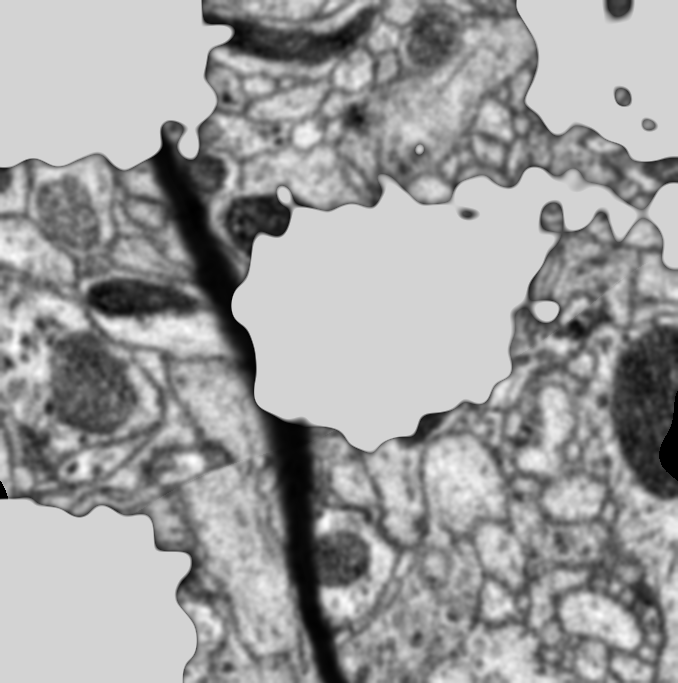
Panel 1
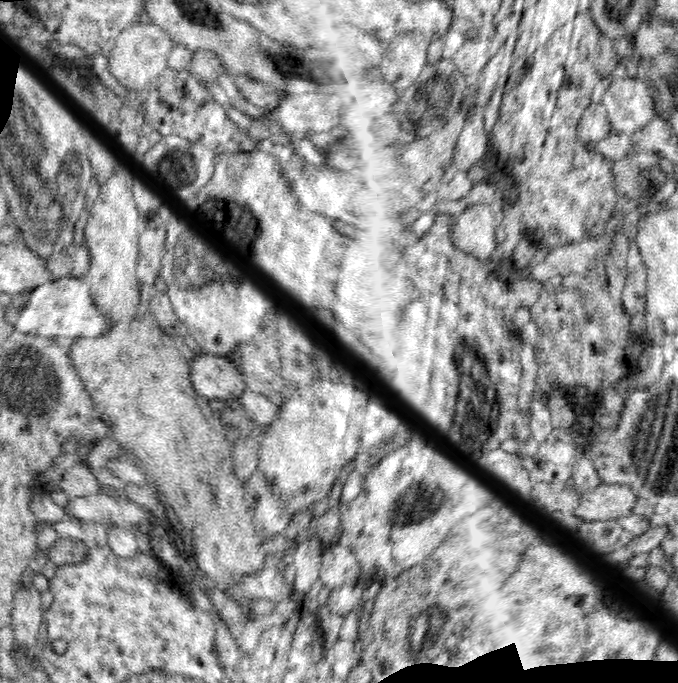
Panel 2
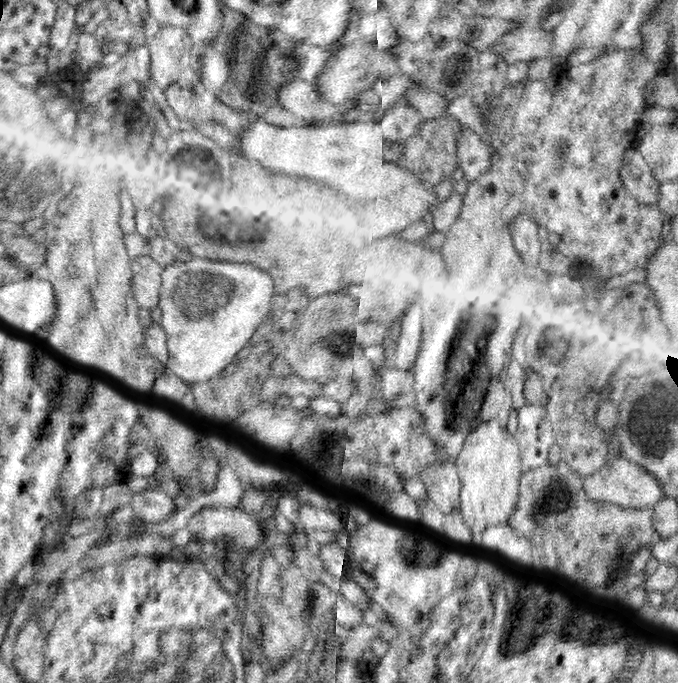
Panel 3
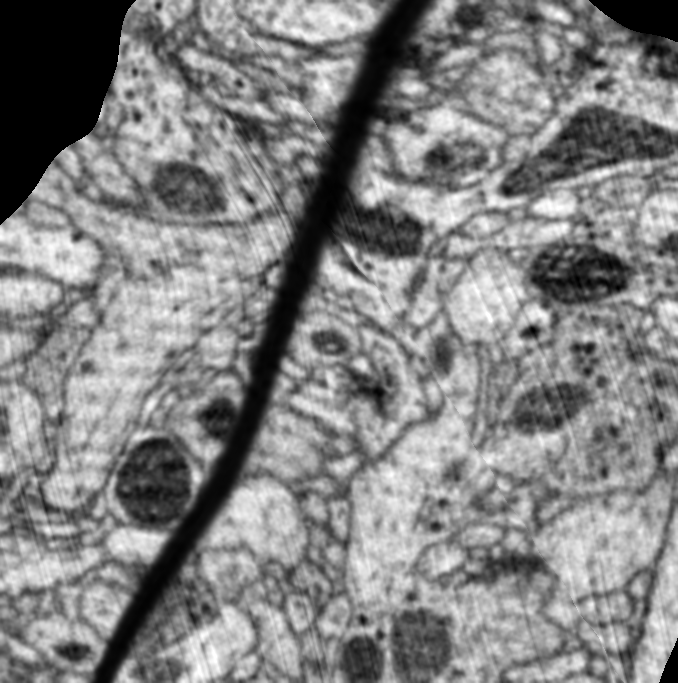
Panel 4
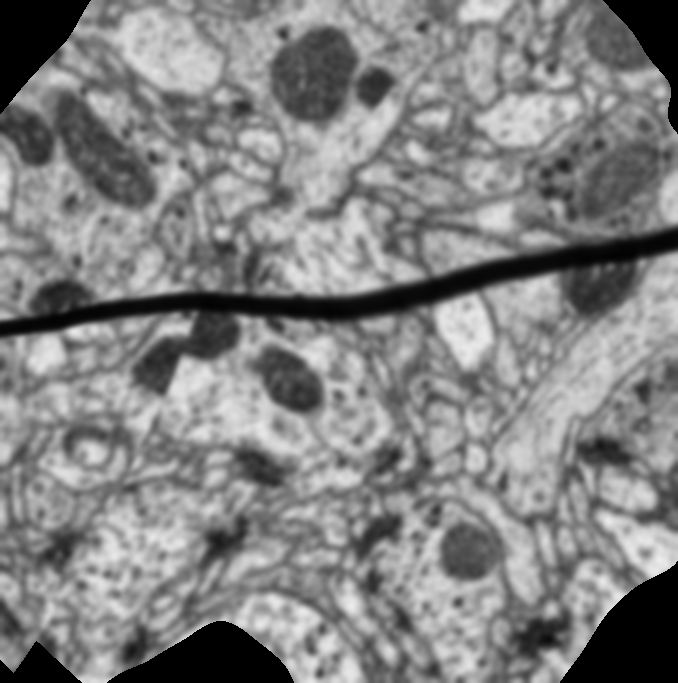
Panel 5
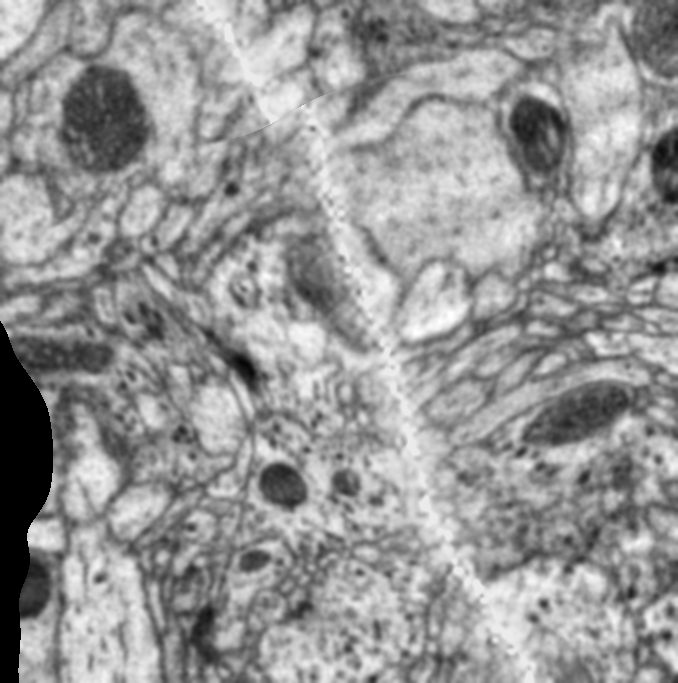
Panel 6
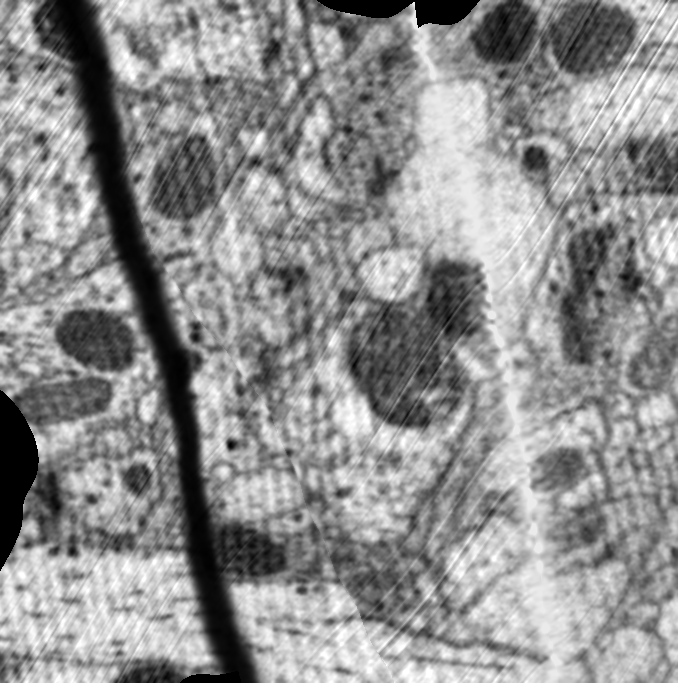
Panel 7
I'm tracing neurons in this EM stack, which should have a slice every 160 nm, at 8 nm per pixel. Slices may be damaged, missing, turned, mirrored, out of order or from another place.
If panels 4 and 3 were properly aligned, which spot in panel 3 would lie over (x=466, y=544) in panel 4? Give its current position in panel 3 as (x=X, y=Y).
(x=548, y=271)

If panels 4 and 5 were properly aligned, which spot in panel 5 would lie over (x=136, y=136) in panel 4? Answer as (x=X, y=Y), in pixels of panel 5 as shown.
(x=495, y=616)

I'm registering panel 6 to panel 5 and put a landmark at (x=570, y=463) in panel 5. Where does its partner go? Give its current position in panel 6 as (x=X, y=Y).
(x=632, y=296)

